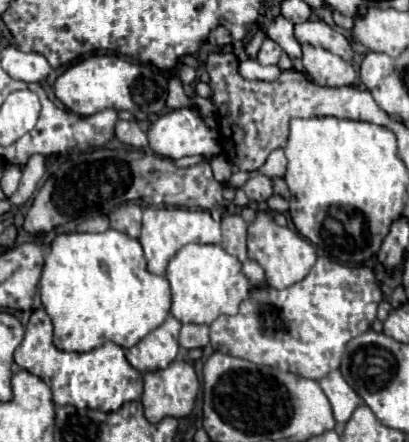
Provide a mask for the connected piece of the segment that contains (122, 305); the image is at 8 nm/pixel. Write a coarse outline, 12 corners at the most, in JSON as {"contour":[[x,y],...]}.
{"contour":[[114,228],[58,234],[40,298],[54,346],[132,348],[166,320],[166,276]]}

